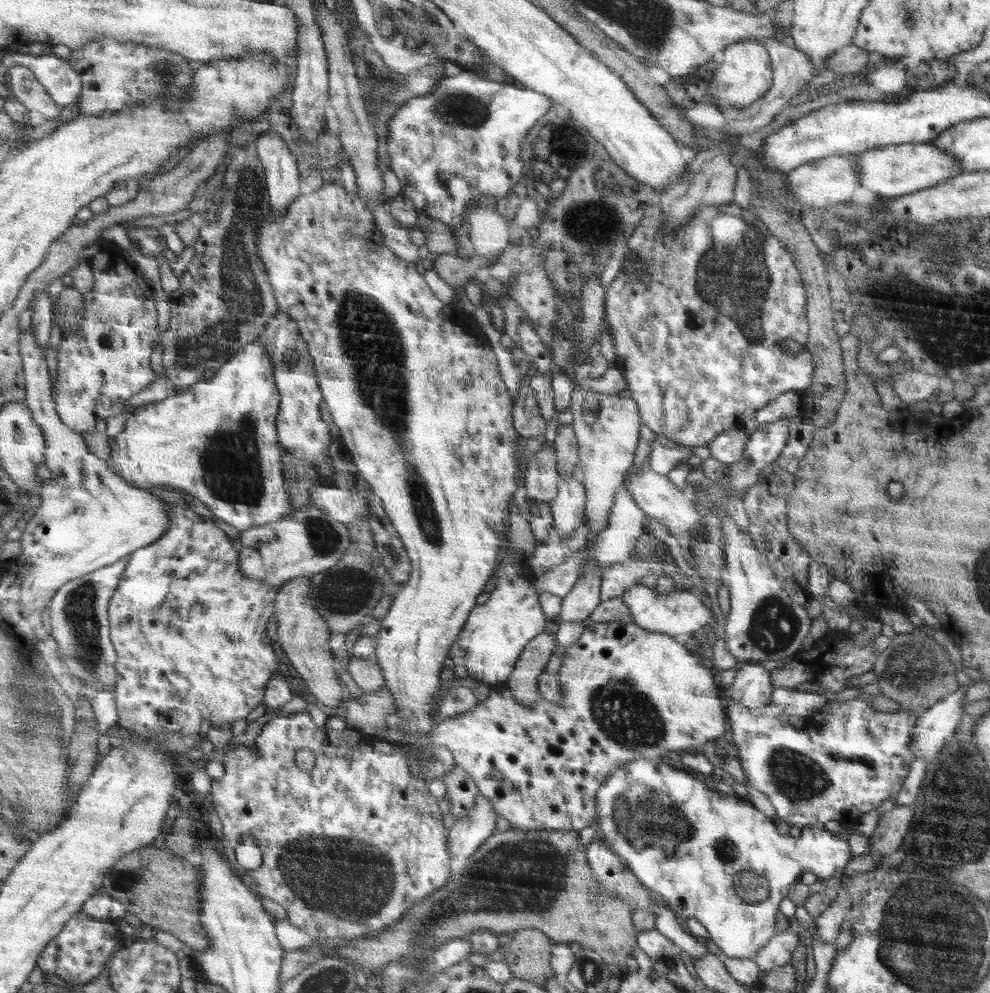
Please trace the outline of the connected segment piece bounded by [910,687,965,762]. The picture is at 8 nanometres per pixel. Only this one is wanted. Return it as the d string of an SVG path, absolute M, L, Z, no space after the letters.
M960 687L954 694L918 714L910 746L916 758L931 761L953 735L963 715L964 692L965 687Z

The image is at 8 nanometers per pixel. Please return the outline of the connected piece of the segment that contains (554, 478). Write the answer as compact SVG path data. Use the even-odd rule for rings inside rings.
M544 444L542 450L529 455L525 478L527 503L548 502L558 496L561 478L558 457L554 449Z

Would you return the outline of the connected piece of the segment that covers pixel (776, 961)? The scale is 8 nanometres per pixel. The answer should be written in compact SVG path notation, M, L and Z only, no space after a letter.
M794 930L782 931L774 938L771 938L759 954L751 958L754 962L762 967L762 976L766 973L776 970L779 966L791 962L790 954L800 943L800 934Z

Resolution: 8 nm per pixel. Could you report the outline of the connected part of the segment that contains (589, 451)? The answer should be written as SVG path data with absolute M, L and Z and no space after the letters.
M576 386L571 393L571 406L571 427L579 445L577 469L587 496L583 514L584 523L587 524L587 541L582 549L591 550L598 533L609 525L608 518L615 506L615 494L623 484L627 470L633 466L634 451L642 440L643 422L628 389L618 396L612 396L589 392Z

